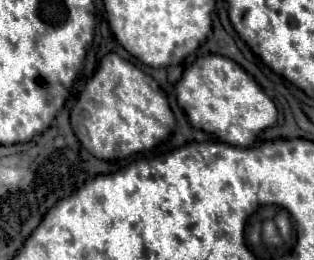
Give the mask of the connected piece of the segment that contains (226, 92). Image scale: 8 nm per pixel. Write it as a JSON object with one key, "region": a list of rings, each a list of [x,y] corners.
{"region":[[[206,55],[198,57],[176,85],[178,105],[186,111],[196,129],[216,135],[220,141],[234,147],[250,147],[258,133],[276,123],[278,111],[262,87],[228,57]]]}

